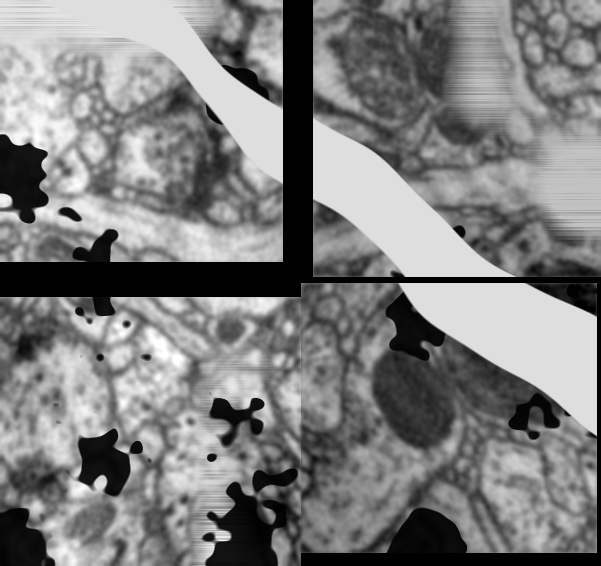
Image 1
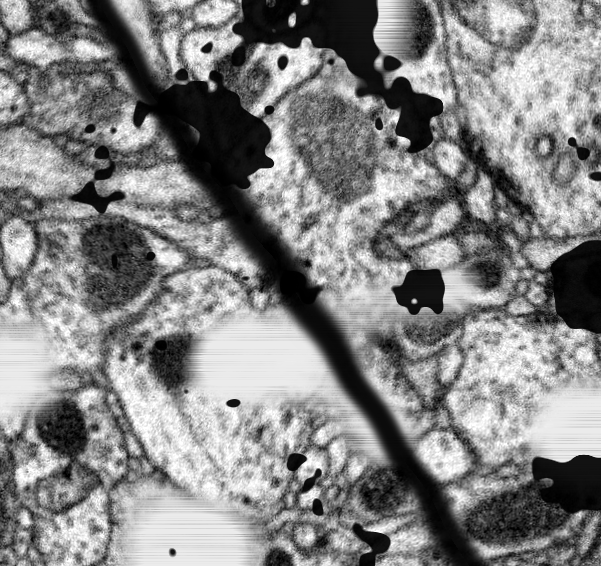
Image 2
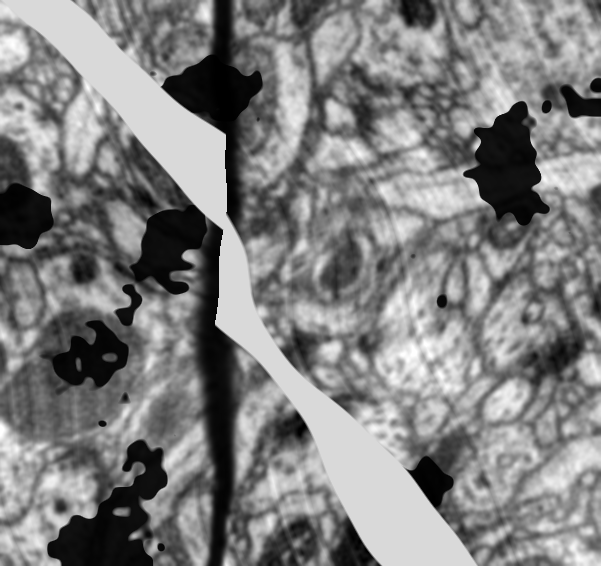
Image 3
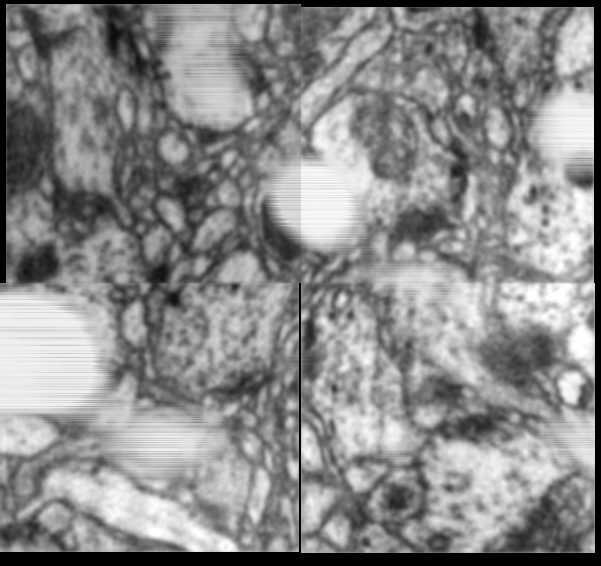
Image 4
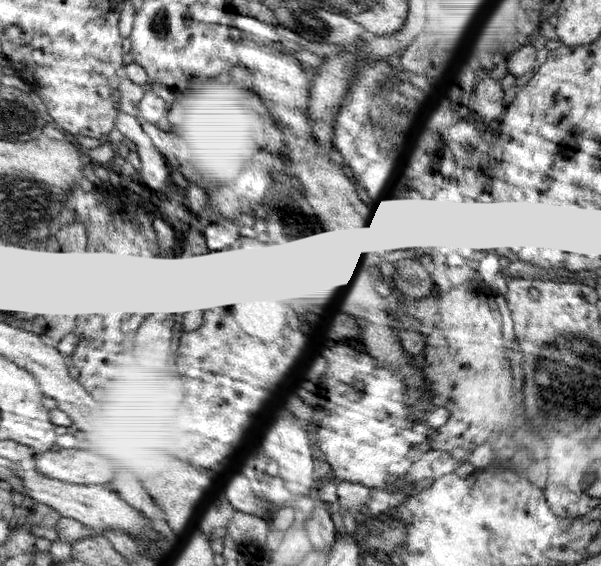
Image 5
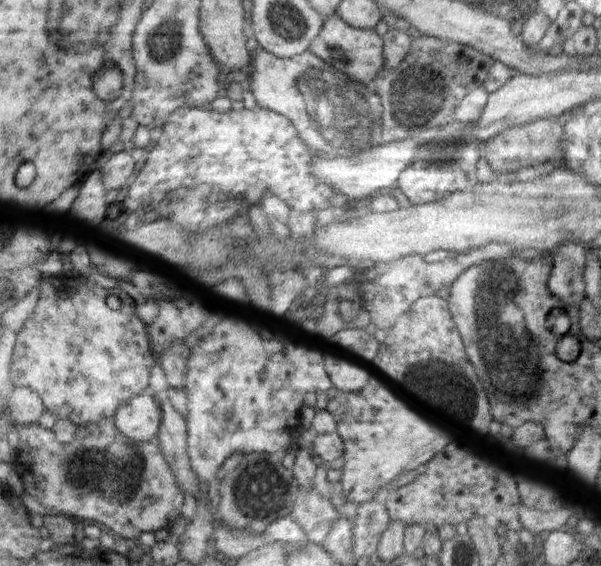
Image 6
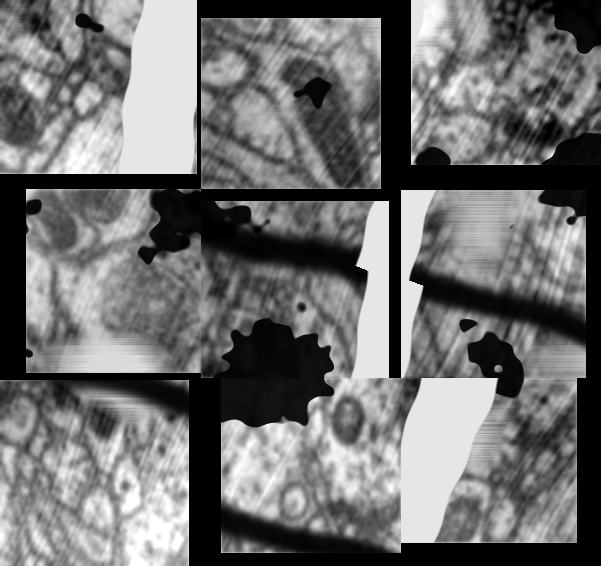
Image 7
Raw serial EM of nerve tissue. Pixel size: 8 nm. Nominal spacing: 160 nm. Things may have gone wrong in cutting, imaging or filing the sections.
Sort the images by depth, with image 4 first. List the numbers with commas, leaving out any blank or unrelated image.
4, 5, 7, 3, 1, 6, 2

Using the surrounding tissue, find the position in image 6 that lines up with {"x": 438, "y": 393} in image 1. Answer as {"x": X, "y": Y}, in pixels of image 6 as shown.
{"x": 463, "y": 403}

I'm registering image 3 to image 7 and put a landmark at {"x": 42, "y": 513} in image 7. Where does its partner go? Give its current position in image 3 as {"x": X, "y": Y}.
{"x": 567, "y": 303}

